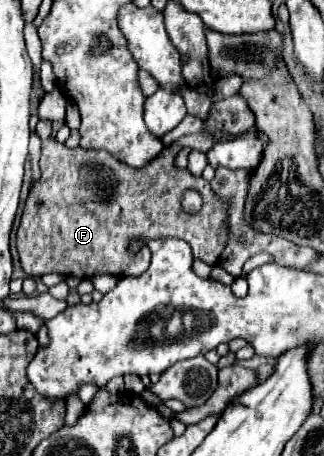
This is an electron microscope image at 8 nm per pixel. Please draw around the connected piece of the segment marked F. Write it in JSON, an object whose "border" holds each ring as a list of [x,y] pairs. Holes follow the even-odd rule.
{"border":[[[40,120],[36,132],[42,140],[42,176],[30,190],[16,234],[20,264],[28,276],[36,278],[48,272],[78,278],[92,274],[138,276],[149,267],[151,253],[142,248],[138,256],[128,256],[126,244],[136,236],[180,238],[192,246],[196,258],[210,266],[218,262],[226,246],[224,206],[214,198],[204,178],[196,178],[176,166],[180,142],[166,146],[144,168],[132,168],[106,150],[72,150],[60,144],[54,138],[50,120]],[[186,188],[198,190],[204,198],[198,214],[180,210],[180,196]]]}

